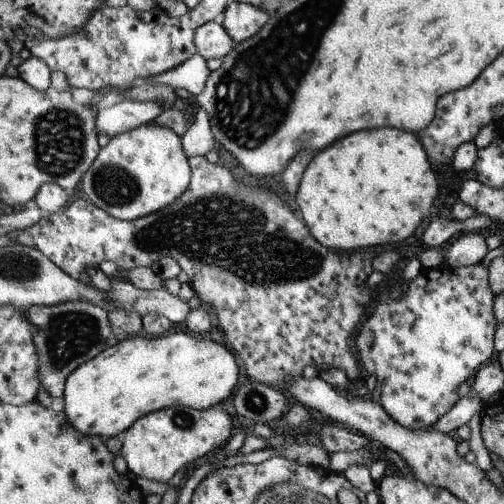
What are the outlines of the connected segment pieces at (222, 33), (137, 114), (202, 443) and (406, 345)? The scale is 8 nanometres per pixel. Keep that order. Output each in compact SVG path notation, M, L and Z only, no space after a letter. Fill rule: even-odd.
M220 20L202 24L194 36L194 44L197 47L197 53L204 60L223 59L234 48L234 41L221 25Z
M123 100L108 106L100 108L96 112L96 132L104 134L108 138L114 138L116 134L122 134L126 130L132 130L142 124L154 122L166 106L158 102L131 101Z
M176 405L138 419L121 435L120 464L129 469L135 478L148 478L156 482L168 482L181 468L220 448L232 434L232 420L224 410L210 407L198 410Z
M482 262L474 264L472 266L452 267L444 264L439 267L431 267L429 269L423 269L420 274L410 280L410 282L402 282L402 296L398 300L390 298L386 294L382 294L370 314L370 318L364 322L362 328L358 330L358 336L356 336L356 352L358 352L358 360L362 364L362 370L367 373L368 376L376 376L378 386L380 386L380 403L384 410L388 412L388 416L392 420L396 420L398 424L411 429L428 429L430 426L434 426L446 412L448 412L460 396L458 396L458 388L464 384L464 382L470 382L476 374L477 370L486 364L492 356L494 356L494 332L496 332L496 318L494 316L494 300L496 300L496 294L492 292L490 288L489 280L489 267L486 267Z

